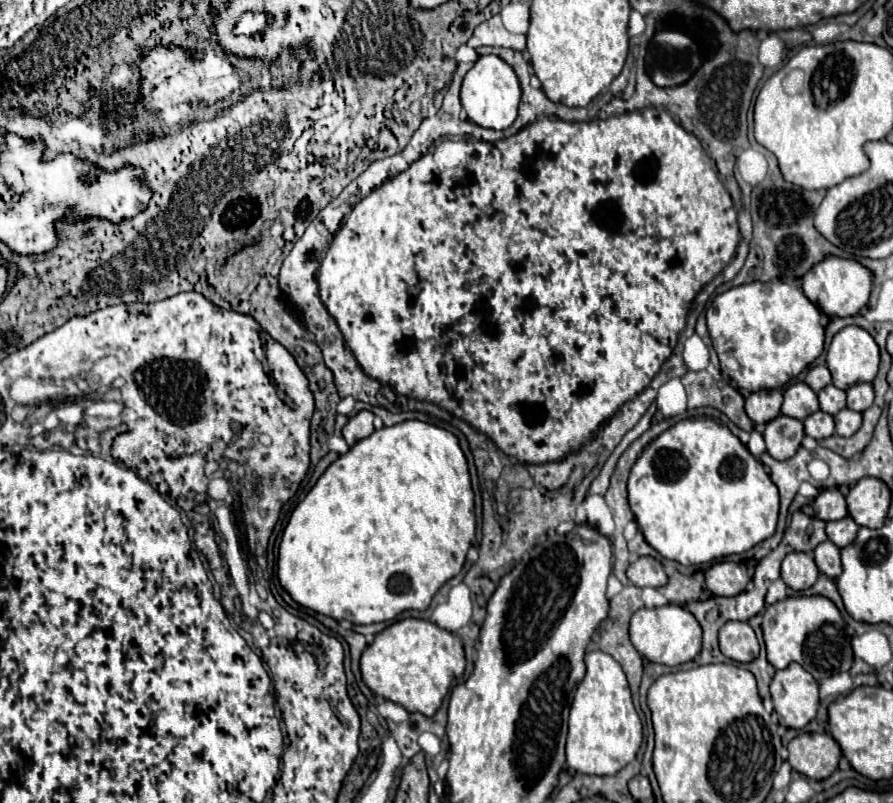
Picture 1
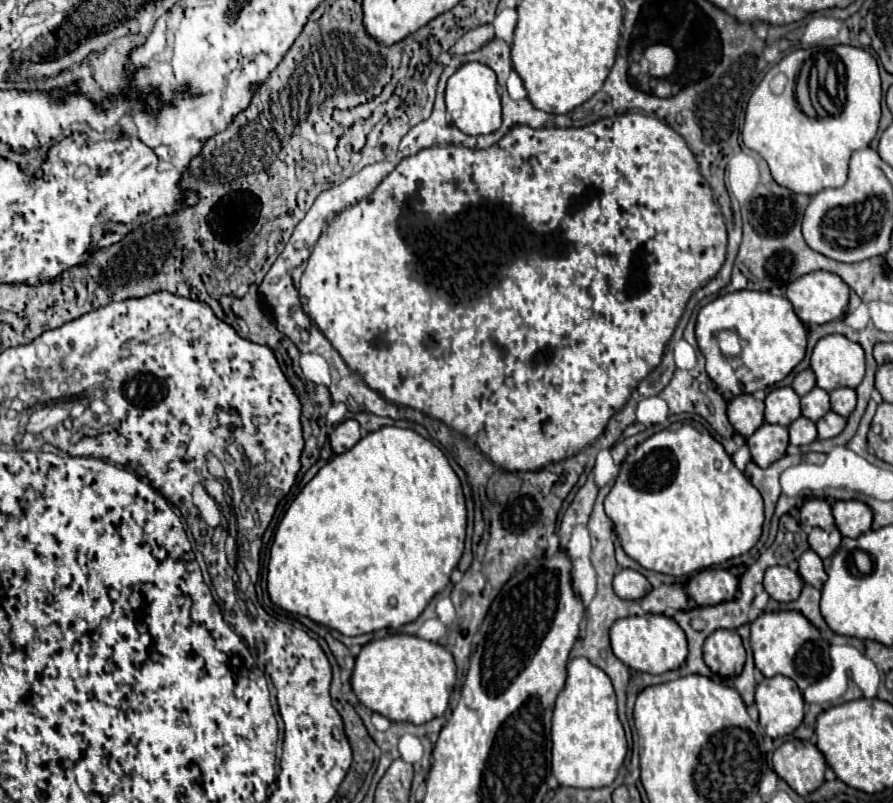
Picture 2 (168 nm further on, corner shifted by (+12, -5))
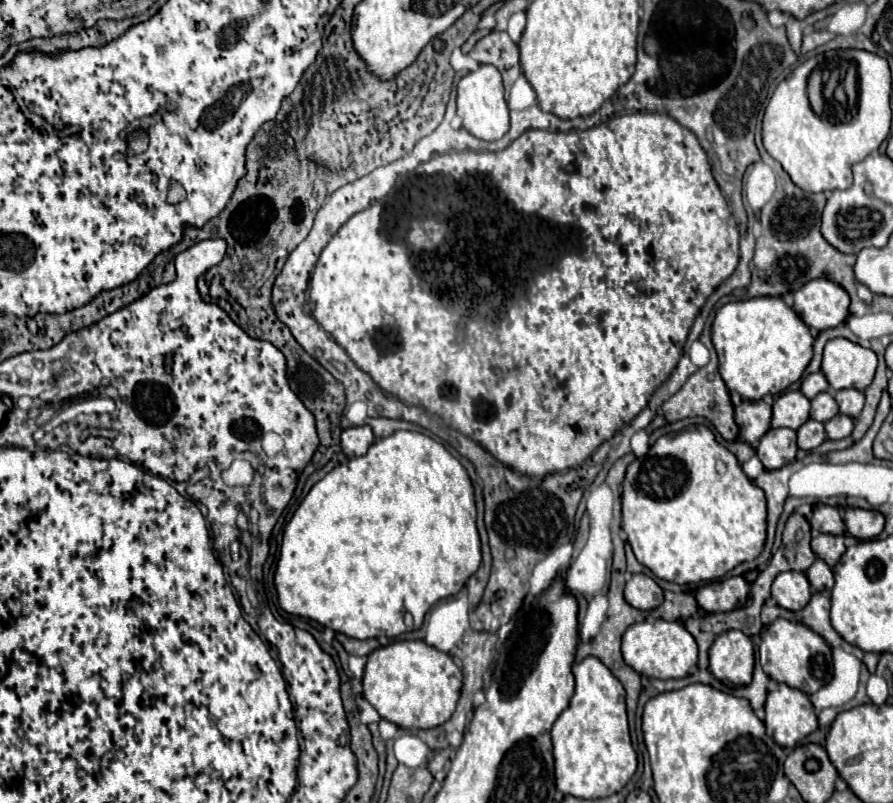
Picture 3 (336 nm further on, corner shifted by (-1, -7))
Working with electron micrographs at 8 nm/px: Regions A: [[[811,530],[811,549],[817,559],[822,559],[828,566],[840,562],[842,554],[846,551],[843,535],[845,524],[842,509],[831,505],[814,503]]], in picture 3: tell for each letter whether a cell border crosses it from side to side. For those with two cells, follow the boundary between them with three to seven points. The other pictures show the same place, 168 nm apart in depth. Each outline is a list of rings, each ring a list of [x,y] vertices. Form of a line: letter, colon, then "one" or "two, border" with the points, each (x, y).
A: two, border (814, 533), (825, 532), (842, 536)

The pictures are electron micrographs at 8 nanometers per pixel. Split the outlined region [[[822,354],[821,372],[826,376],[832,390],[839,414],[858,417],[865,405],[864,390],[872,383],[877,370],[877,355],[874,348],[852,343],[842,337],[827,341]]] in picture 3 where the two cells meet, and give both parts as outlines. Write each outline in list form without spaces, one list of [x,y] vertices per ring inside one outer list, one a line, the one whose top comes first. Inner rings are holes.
[[[839,337],[827,341],[823,352],[821,372],[832,392],[849,388],[864,392],[872,383],[877,370],[874,348]]]
[[[840,389],[832,392],[834,400],[839,408],[839,414],[848,415],[848,417],[858,417],[865,405],[865,396],[863,391],[858,389]]]

